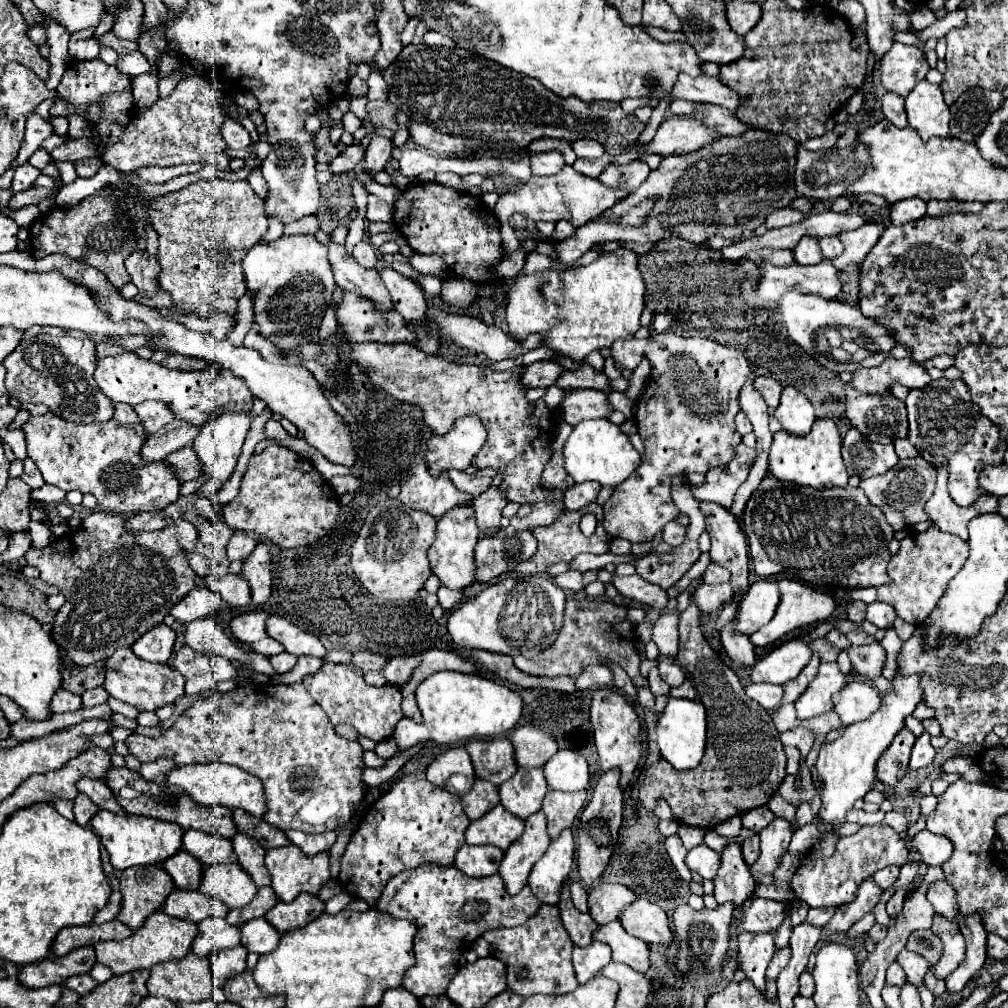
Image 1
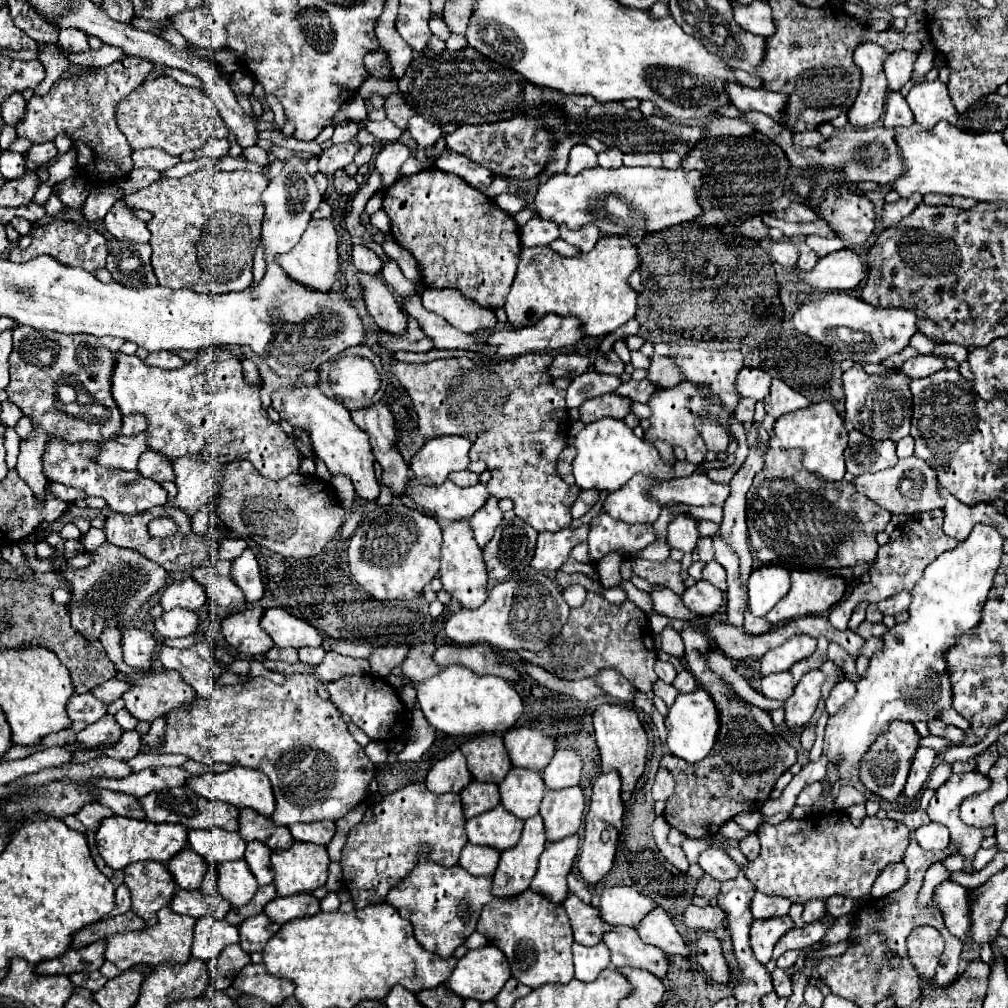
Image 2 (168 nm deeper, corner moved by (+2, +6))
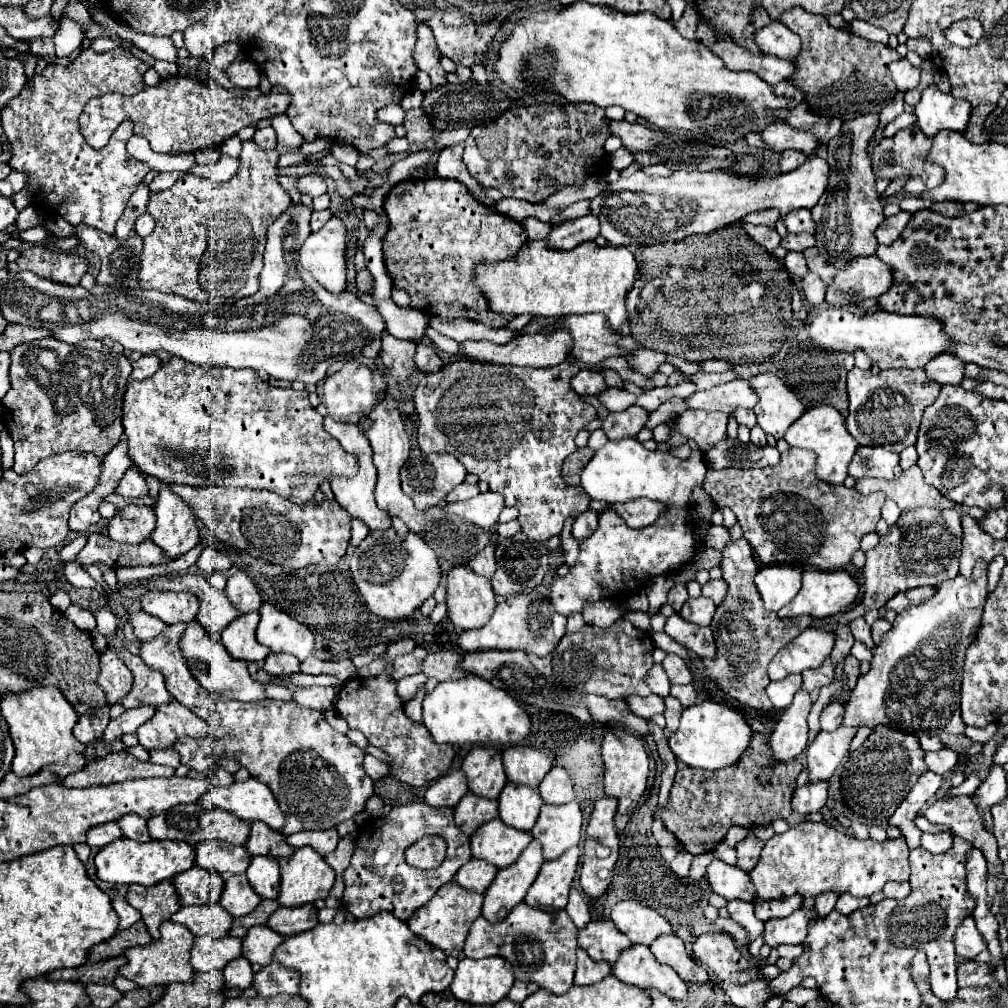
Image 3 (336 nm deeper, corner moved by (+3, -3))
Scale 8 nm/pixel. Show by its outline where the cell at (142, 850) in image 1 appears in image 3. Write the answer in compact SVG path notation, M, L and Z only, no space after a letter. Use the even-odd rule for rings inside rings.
M121 837L119 841L113 841L105 849L101 849L95 855L95 867L97 867L97 877L101 881L109 883L119 883L119 885L143 885L151 887L161 881L173 879L175 875L191 869L195 863L195 849L193 845L185 841L149 841L149 843L137 843L127 837Z

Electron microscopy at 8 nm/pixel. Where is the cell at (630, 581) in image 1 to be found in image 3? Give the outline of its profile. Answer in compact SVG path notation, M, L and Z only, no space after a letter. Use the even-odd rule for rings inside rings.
M677 613L667 619L665 633L675 639L679 645L691 649L697 657L713 657L715 655L715 641L711 627L697 627L687 623Z

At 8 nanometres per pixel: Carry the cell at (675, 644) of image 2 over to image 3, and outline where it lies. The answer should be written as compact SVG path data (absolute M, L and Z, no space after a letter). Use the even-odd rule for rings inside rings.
M669 653L669 655L663 659L663 667L665 667L671 683L681 683L681 685L693 683L693 675L691 675L687 663L685 663L679 655Z

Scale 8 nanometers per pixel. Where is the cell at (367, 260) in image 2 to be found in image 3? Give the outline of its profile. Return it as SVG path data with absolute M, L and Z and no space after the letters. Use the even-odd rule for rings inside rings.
M361 271L361 273L357 273L357 289L361 291L361 293L371 293L373 291L373 277L371 277L371 273L369 271Z

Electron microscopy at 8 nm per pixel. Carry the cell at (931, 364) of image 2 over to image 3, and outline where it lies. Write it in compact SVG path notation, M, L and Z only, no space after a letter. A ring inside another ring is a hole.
M945 353L945 355L929 361L925 371L933 381L937 381L941 385L945 385L945 383L959 385L965 379L965 361L953 353Z

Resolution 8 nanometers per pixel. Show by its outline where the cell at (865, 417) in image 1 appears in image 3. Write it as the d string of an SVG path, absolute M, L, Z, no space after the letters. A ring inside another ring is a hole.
M853 367L847 373L849 391L849 415L845 419L847 431L859 441L859 445L883 447L901 453L905 447L915 445L917 431L925 413L925 407L933 405L939 397L941 385L929 381L925 369L885 369L871 373Z

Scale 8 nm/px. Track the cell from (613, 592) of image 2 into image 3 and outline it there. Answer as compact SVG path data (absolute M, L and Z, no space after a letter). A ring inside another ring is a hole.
M627 611L625 613L625 619L631 621L641 631L651 631L651 617L649 617L649 613L639 613L639 611L633 613L633 611Z

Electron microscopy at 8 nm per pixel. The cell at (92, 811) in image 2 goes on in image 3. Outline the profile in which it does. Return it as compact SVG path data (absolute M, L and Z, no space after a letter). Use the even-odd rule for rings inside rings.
M105 823L105 825L97 825L93 829L89 829L87 833L87 845L101 849L109 843L113 843L115 839L121 837L121 829L117 823Z

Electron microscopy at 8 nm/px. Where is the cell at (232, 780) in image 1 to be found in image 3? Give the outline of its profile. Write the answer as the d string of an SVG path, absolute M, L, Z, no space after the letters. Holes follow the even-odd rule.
M253 777L247 781L237 781L229 787L213 787L201 797L201 803L207 809L225 809L249 823L263 821L277 831L285 825L285 817L271 789Z

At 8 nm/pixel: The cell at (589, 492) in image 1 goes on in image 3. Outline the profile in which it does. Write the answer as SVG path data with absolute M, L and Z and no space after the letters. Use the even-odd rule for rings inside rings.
M587 509L585 513L581 513L577 517L577 521L573 523L573 531L571 531L573 537L577 541L583 541L585 537L591 537L591 533L597 529L597 519L599 519L599 513L595 513L591 509Z

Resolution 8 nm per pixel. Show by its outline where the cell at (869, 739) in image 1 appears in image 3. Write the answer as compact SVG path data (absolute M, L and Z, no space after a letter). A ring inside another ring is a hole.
M983 561L975 565L973 577L969 581L957 575L951 581L943 581L933 601L897 615L893 629L873 649L871 671L859 677L849 697L843 725L867 725L871 729L885 725L917 737L965 731L959 713L959 689L965 649L977 635L987 599L987 565Z

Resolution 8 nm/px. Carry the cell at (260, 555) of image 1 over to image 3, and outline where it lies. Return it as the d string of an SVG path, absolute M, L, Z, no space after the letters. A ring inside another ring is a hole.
M237 571L227 579L225 595L231 601L231 605L239 609L239 613L257 611L261 607L261 597L245 571Z

